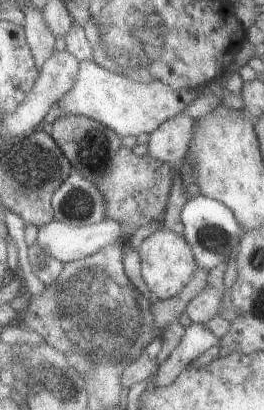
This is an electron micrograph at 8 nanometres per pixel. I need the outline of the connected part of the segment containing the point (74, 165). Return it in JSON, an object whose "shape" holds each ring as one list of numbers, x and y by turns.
{"shape":[[64,114,50,125,50,137,66,155,71,169,90,180,104,199,104,217,120,223,123,240,152,221,161,223,168,191,175,171,169,163,162,163,148,155,137,156,130,148,122,147,121,138,88,117]]}

